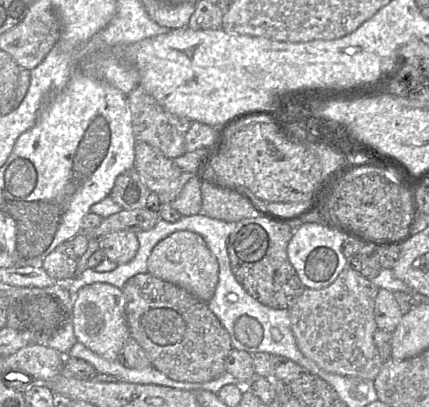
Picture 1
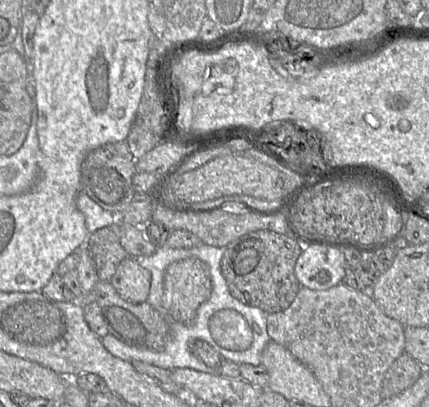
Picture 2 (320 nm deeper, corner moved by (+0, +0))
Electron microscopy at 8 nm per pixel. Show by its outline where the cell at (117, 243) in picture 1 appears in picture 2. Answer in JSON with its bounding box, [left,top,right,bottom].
[110,256,151,304]

